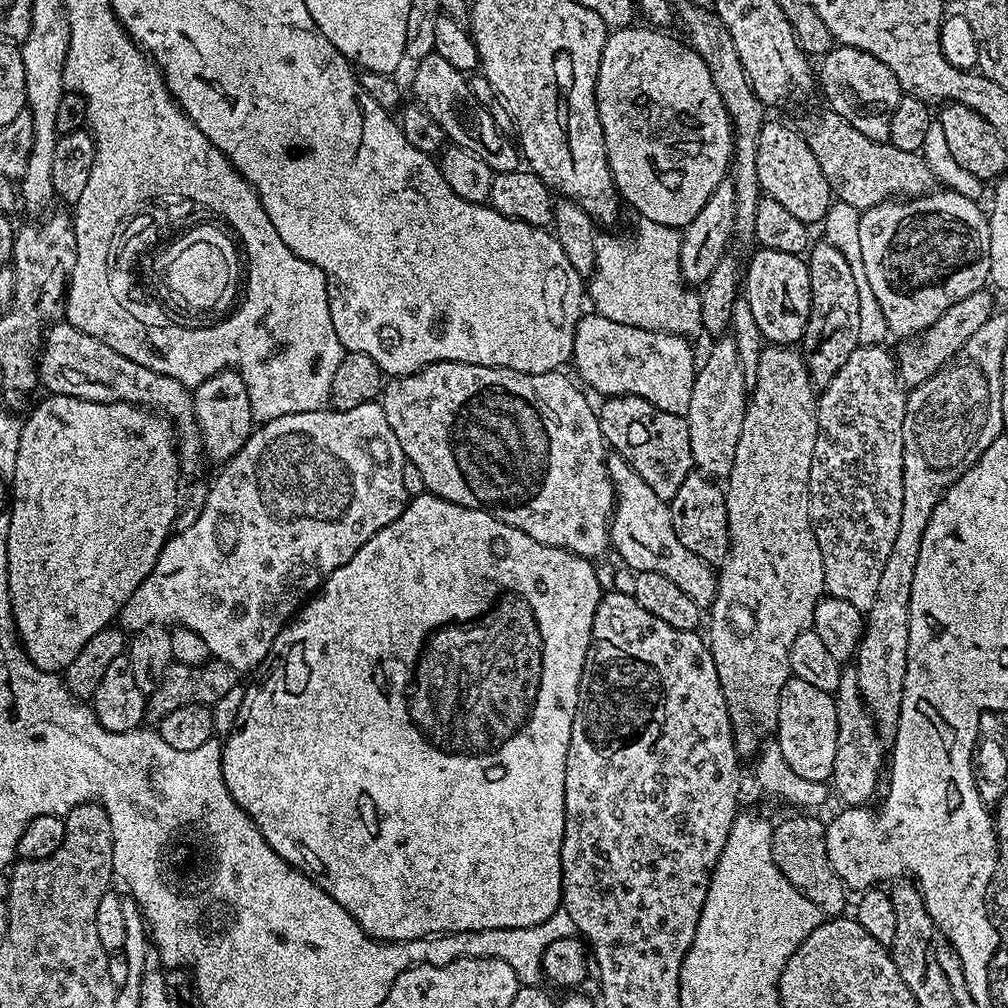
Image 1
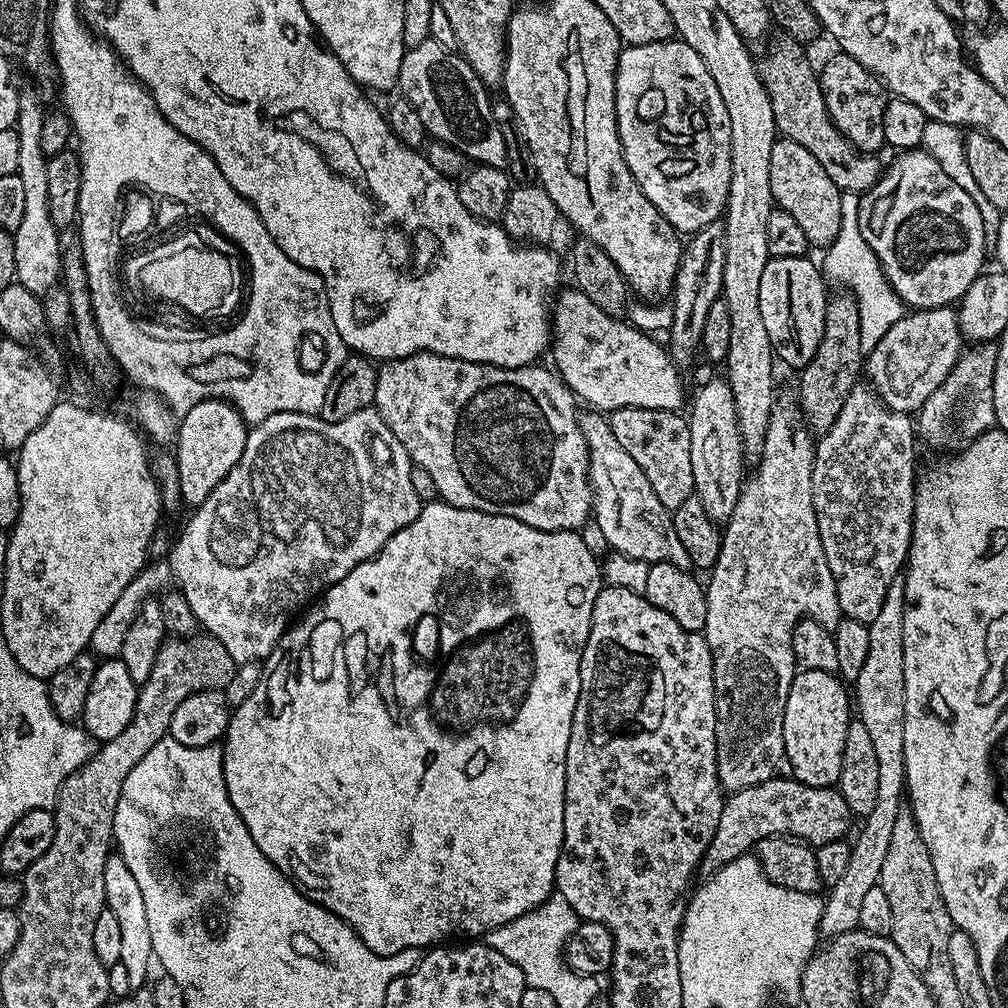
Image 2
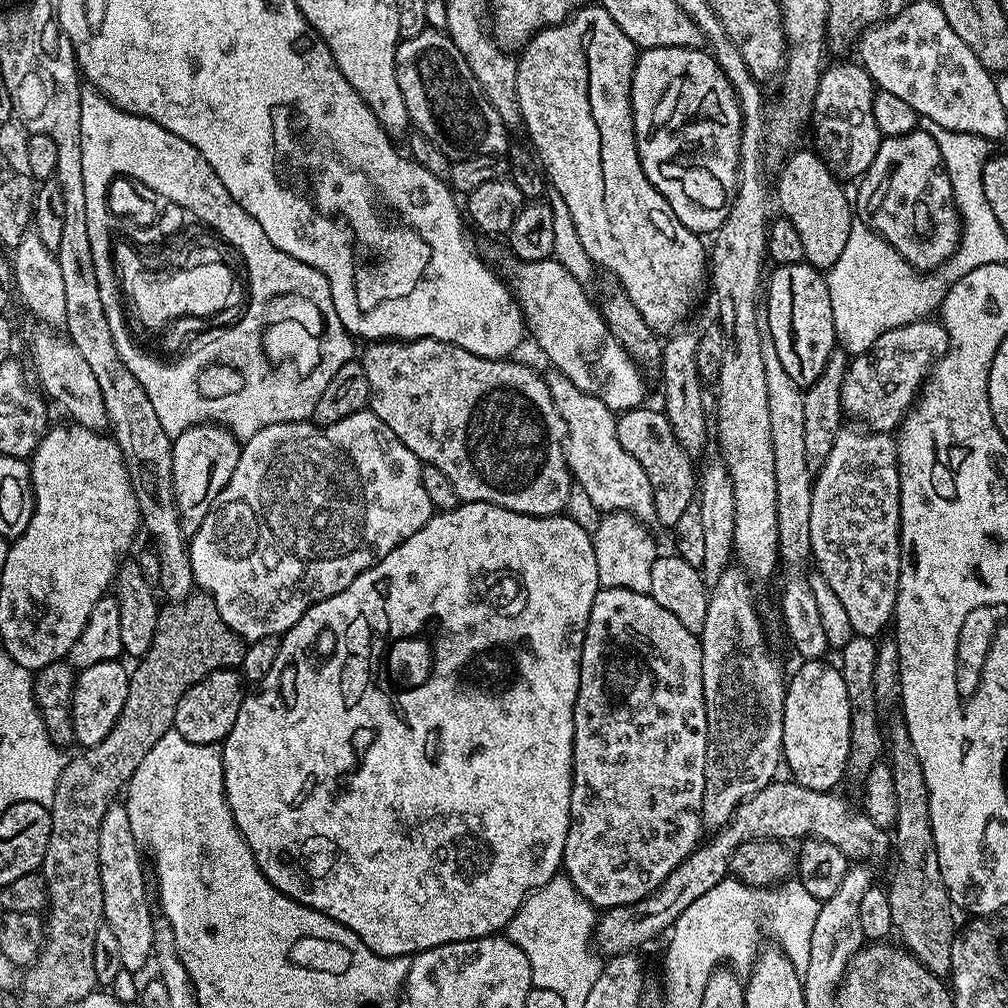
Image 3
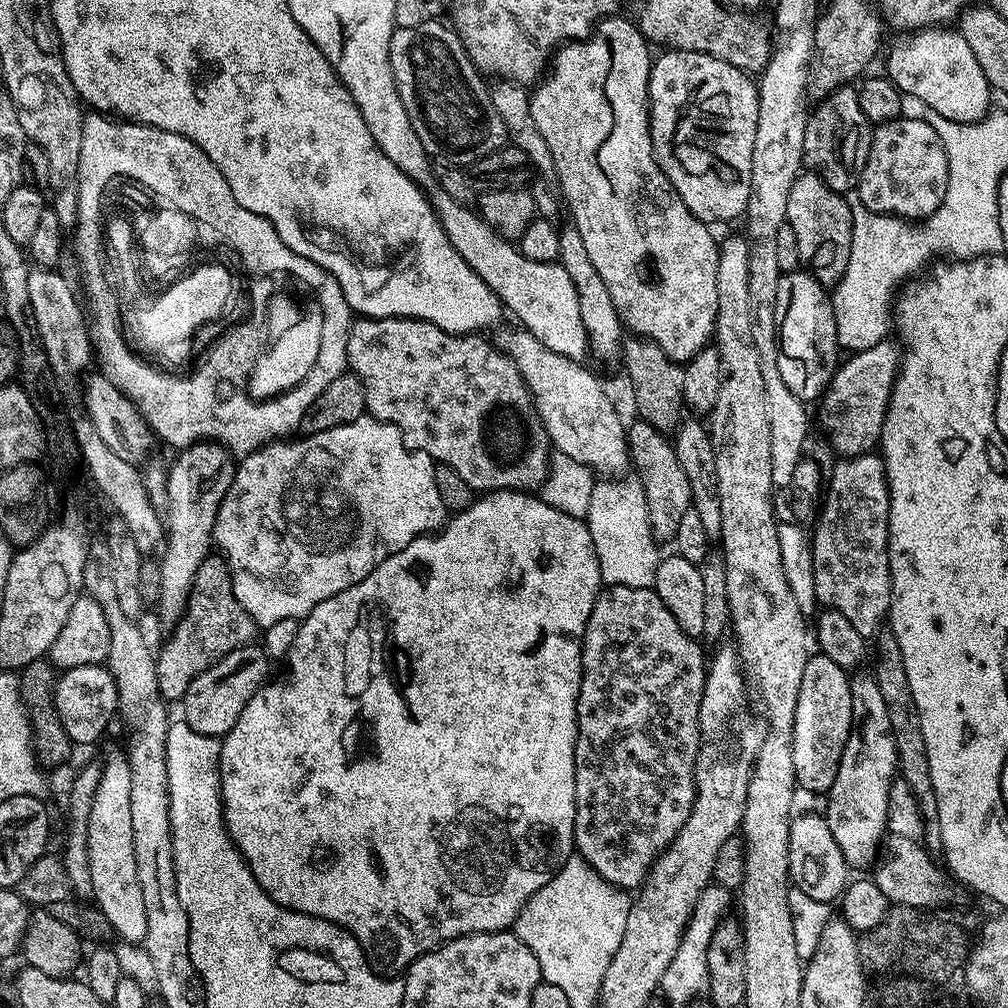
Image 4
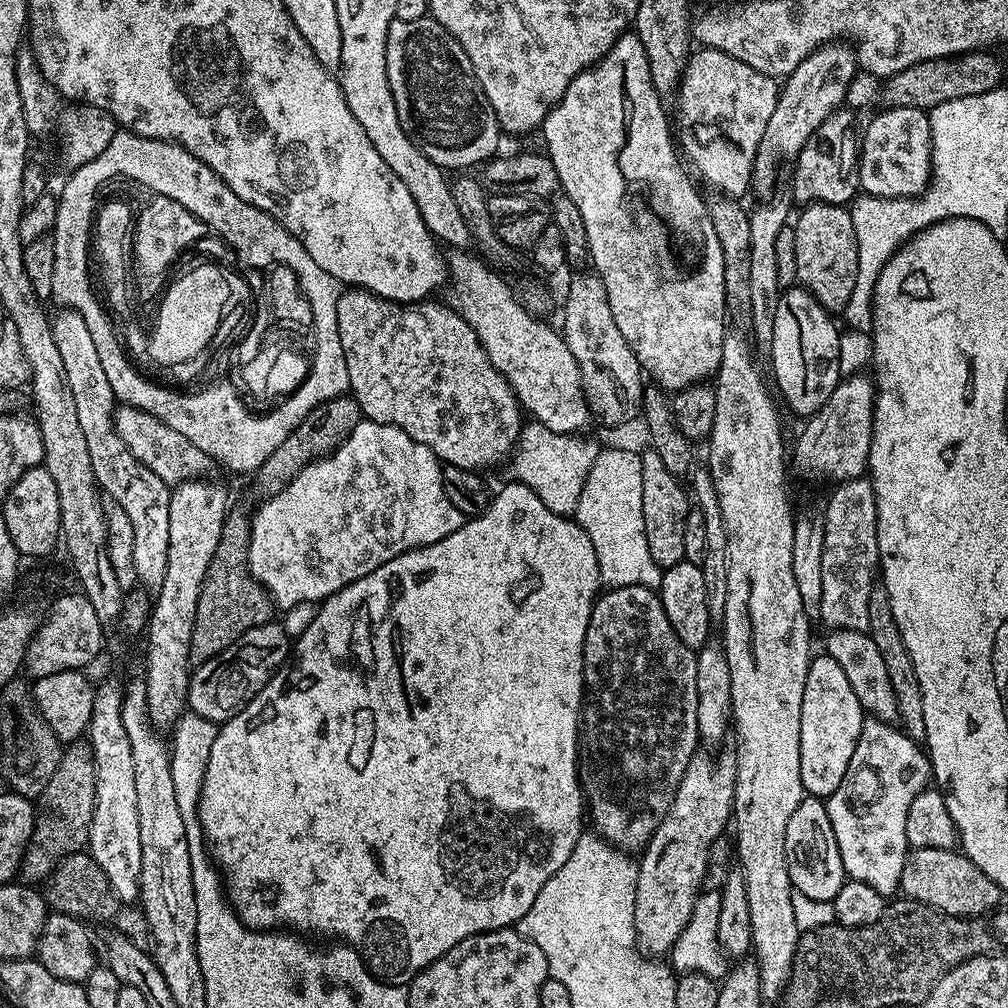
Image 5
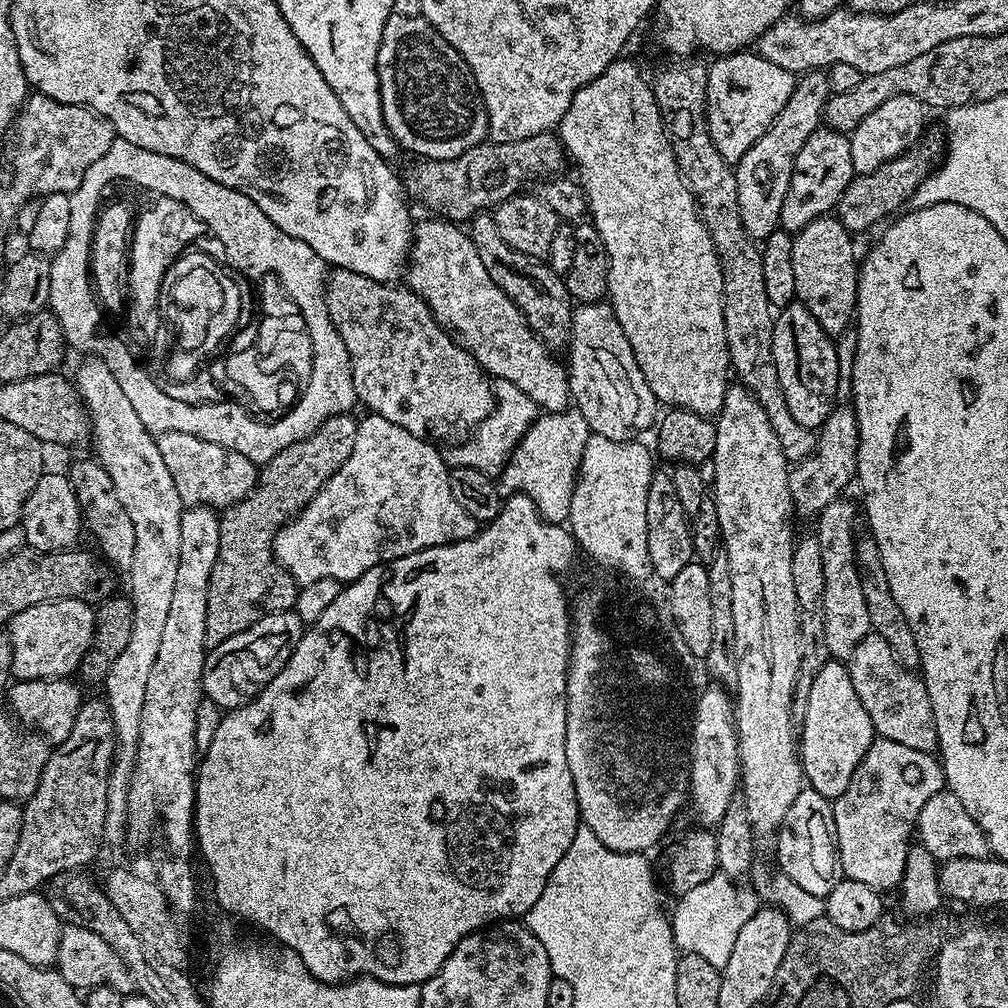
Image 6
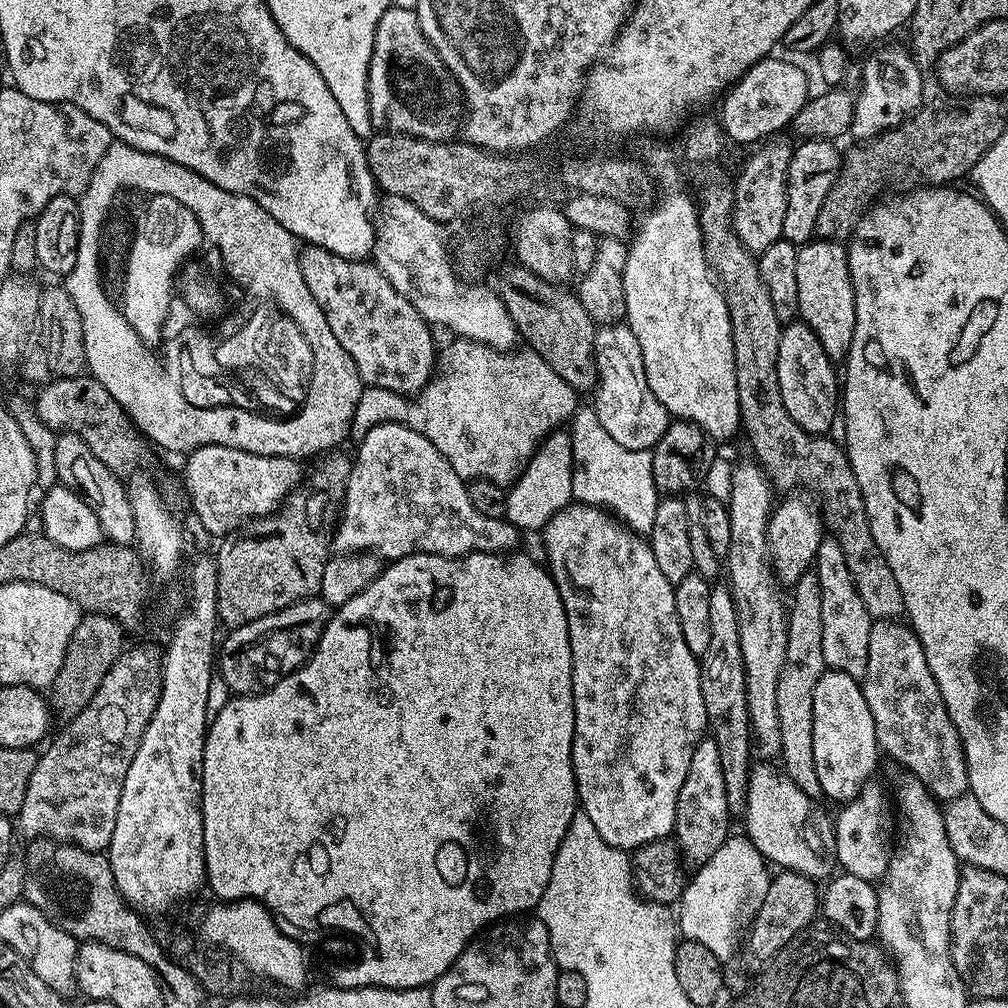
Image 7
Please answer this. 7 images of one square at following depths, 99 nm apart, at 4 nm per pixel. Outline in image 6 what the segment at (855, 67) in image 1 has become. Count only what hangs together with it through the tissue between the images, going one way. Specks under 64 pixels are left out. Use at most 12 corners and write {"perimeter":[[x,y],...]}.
{"perimeter":[[827,126],[794,158],[780,228],[829,215],[855,175],[849,137]]}

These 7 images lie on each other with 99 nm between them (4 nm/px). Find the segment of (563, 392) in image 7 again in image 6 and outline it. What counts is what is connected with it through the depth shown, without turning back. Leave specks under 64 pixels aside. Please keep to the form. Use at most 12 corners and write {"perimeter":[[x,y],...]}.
{"perimeter":[[496,380],[496,407],[449,465],[499,477],[538,409],[514,382]]}

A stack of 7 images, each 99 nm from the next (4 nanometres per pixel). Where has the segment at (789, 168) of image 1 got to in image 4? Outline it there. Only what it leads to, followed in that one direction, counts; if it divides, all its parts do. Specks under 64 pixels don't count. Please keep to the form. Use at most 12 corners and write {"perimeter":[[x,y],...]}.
{"perimeter":[[811,170],[786,201],[801,265],[831,290],[852,241],[847,199]]}

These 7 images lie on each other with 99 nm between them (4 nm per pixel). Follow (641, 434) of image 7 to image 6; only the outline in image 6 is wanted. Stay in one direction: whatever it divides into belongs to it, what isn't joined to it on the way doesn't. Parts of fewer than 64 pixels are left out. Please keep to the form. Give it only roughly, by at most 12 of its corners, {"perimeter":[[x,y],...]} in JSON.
{"perimeter":[[611,303],[573,311],[568,395],[589,433],[657,423]]}

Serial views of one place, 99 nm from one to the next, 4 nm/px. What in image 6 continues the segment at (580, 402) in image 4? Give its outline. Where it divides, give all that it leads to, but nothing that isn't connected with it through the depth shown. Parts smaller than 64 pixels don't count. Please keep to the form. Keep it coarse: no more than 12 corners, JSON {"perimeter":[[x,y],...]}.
{"perimeter":[[459,223],[415,225],[406,284],[544,412],[568,369],[494,286]]}

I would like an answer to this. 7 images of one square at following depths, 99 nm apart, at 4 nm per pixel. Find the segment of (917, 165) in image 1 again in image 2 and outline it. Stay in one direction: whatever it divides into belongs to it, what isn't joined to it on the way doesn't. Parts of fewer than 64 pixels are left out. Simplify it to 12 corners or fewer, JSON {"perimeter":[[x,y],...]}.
{"perimeter":[[783,34],[758,60],[777,133],[810,150],[841,193],[878,182],[826,110],[805,45]]}

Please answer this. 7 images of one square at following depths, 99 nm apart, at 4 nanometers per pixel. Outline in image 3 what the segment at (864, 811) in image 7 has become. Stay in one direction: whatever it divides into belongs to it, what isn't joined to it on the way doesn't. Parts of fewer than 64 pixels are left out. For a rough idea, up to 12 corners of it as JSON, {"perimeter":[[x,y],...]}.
{"perimeter":[[853,634],[838,667],[850,698],[849,769],[886,748],[874,694],[877,641]]}

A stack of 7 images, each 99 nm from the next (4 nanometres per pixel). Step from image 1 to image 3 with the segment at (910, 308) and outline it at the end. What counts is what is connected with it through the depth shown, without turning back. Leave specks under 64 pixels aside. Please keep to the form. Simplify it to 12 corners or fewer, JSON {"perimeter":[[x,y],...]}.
{"perimeter":[[881,139],[854,212],[917,272],[960,244],[942,150]]}

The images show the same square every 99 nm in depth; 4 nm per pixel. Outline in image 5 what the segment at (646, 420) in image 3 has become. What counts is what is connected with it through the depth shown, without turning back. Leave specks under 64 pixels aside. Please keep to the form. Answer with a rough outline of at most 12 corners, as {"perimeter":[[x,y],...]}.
{"perimeter":[[651,450],[642,462],[642,515],[660,569],[686,554],[690,496]]}

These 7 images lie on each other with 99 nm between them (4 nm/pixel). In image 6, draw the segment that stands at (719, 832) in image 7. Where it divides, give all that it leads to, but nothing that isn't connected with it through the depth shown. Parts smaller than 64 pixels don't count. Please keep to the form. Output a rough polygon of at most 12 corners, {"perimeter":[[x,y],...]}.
{"perimeter":[[721,685],[698,698],[688,738],[688,804],[719,824],[736,794],[734,704]]}

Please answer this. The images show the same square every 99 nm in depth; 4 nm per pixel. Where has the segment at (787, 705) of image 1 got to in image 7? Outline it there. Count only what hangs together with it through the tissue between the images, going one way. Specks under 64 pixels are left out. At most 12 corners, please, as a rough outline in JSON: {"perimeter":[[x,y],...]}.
{"perimeter":[[824,671],[814,686],[821,793],[852,800],[878,745],[861,681]]}

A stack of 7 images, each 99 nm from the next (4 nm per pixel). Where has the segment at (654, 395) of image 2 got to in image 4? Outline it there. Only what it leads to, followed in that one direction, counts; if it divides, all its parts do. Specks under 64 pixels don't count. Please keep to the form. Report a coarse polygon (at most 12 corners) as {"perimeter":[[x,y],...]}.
{"perimeter":[[427,193],[450,246],[554,354],[589,355],[574,282],[468,204]]}

